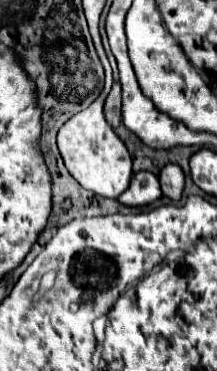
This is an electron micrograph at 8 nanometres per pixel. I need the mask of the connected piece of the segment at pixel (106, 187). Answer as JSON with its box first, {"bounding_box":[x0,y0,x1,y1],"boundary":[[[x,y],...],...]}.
{"bounding_box":[57,94,133,198],"boundary":[[[101,94],[91,106],[87,106],[85,110],[69,118],[57,134],[57,144],[67,170],[83,188],[105,198],[119,198],[123,190],[127,190],[133,174],[131,156],[123,140],[107,124],[103,116],[103,102],[105,102],[105,94]]]}

